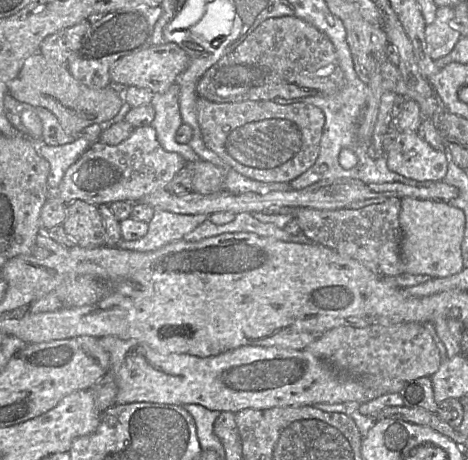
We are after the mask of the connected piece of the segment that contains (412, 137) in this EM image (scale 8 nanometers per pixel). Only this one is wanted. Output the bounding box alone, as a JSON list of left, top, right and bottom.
[386,132,448,181]

